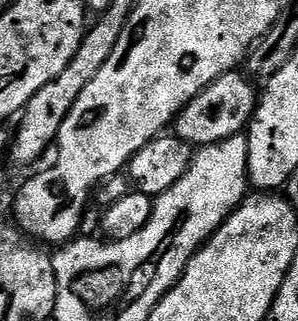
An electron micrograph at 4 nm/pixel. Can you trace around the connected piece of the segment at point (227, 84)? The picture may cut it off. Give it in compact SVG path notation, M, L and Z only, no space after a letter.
M229 70L220 76L204 92L200 92L183 108L172 123L173 137L184 140L190 146L201 148L228 140L243 133L254 119L254 109L258 107L259 91L254 91L255 83L245 73Z

